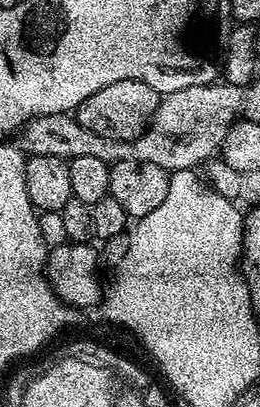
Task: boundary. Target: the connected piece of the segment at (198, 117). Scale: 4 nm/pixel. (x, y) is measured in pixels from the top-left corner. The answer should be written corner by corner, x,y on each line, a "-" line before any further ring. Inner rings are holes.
215,83
200,87
184,87
184,91
172,91
159,100
150,125
134,141
113,141
88,131
70,113
53,113
34,117
22,126
17,134
17,148
31,157
58,157
69,163
80,155
104,159
104,163
115,165
118,161
156,163
168,171
193,169
205,166
211,157
221,150
228,131
242,113
244,89
240,85

